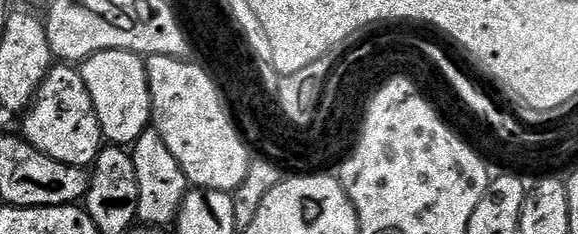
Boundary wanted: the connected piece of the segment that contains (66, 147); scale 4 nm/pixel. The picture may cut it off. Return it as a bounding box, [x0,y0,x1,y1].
[22,66,102,169]

